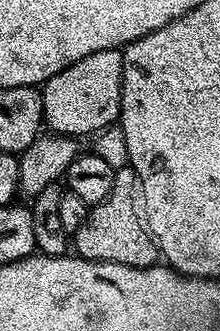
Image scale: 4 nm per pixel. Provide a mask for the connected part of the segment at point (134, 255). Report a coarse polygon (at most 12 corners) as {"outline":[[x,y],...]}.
{"outline":[[132,167],[92,204],[71,243],[83,259],[132,267],[156,264],[153,242],[133,208]]}

